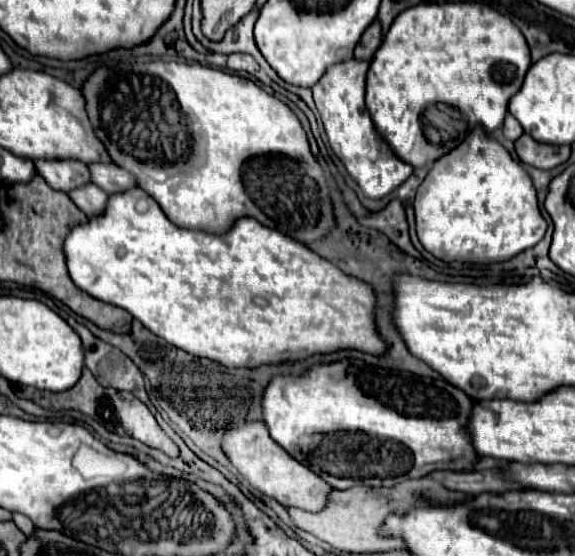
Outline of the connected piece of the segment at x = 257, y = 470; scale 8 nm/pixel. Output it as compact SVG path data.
M244 423L242 427L228 431L222 447L228 459L232 461L232 465L246 477L246 481L252 487L278 499L284 507L298 507L304 511L322 511L328 505L332 487L324 483L322 477L312 473L312 469L304 467L292 455L288 455L270 437L268 427L264 423Z

